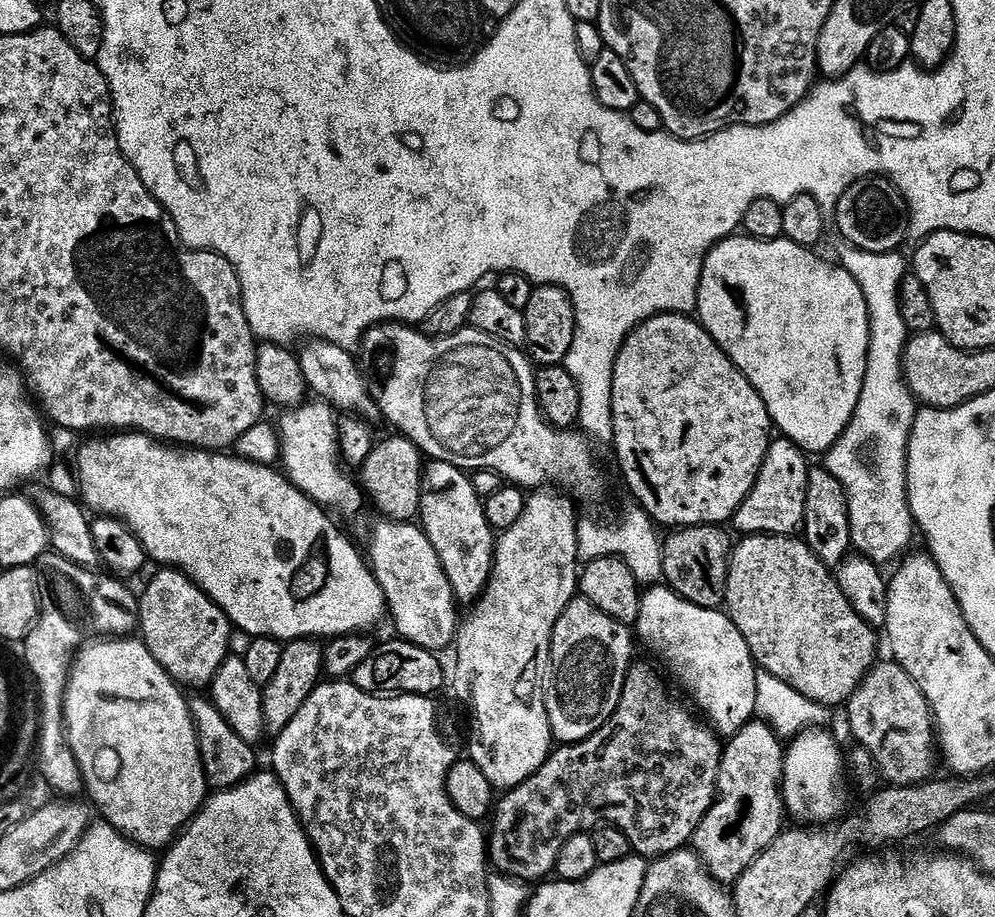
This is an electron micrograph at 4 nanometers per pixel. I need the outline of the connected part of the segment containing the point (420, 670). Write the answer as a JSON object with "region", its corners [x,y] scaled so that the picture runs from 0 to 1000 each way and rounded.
{"region":[[[395,696],[387,702],[379,701],[375,706],[372,718],[364,722],[355,731],[352,738],[353,745],[361,748],[365,755],[375,757],[405,757],[408,759],[437,760],[438,755],[446,750],[446,728],[437,710],[416,704],[410,698]]]}

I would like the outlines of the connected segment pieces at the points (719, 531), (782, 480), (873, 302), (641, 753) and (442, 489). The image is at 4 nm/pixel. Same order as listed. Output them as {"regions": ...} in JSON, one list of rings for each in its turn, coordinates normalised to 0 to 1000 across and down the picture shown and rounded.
{"regions":[[[[697,571],[680,576],[672,589],[666,590],[667,627],[670,640],[697,661],[723,664],[730,655],[732,615],[736,611],[738,589],[728,581],[727,575],[718,571]]],[[[780,478],[773,483],[770,499],[760,518],[754,539],[740,557],[738,573],[748,585],[800,585],[808,575],[810,561],[810,539],[814,520],[812,520],[812,502],[808,490],[796,480]]],[[[852,273],[846,282],[846,291],[866,312],[866,321],[870,325],[870,338],[874,351],[873,385],[901,384],[908,386],[913,376],[915,364],[911,360],[911,351],[907,351],[907,338],[903,338],[903,316],[909,302],[914,296],[915,288],[905,280],[904,274],[898,275],[865,275]]],[[[628,745],[625,752],[625,761],[619,771],[619,778],[623,781],[623,807],[615,807],[615,831],[603,831],[603,848],[601,848],[601,892],[595,896],[595,905],[604,900],[625,905],[629,914],[633,914],[633,923],[636,930],[648,936],[662,936],[682,929],[692,924],[695,911],[702,905],[706,892],[716,881],[716,875],[720,871],[720,854],[722,853],[722,840],[724,839],[724,822],[726,807],[720,795],[713,792],[707,784],[698,785],[687,772],[659,772],[659,750],[655,746]]],[[[452,504],[427,505],[420,567],[428,587],[432,587],[432,595],[440,600],[444,622],[448,622],[448,630],[452,630],[459,655],[463,660],[477,660],[494,625],[499,586],[488,569],[486,545],[477,538],[473,518],[460,508],[452,508]]]]}

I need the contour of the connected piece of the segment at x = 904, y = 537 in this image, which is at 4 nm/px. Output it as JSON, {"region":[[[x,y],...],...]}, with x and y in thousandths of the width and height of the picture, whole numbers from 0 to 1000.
{"region":[[[908,412],[866,417],[866,430],[862,430],[862,443],[846,469],[838,486],[830,494],[832,515],[839,527],[844,528],[852,540],[852,559],[856,595],[861,603],[874,607],[879,615],[891,617],[917,589],[919,568],[913,546],[913,483],[923,448],[923,437]]]}

